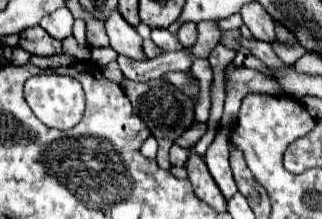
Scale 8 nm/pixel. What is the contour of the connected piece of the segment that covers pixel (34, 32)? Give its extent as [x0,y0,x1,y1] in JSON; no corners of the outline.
[19,26,63,56]

